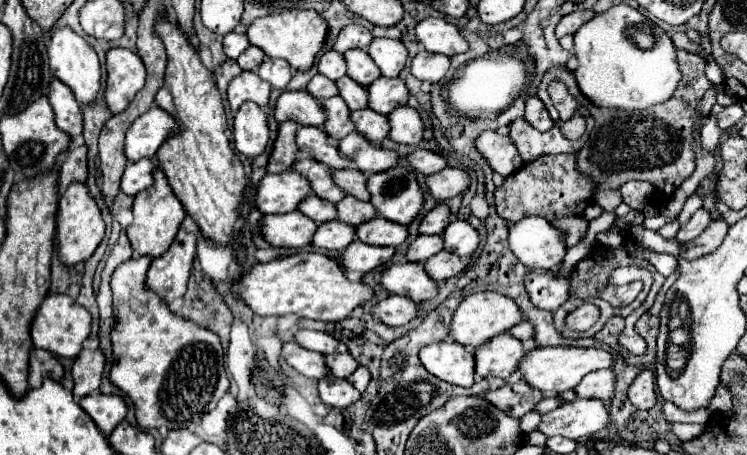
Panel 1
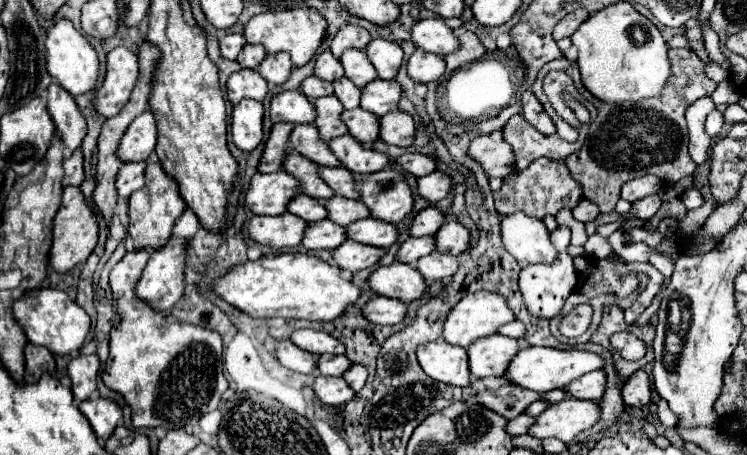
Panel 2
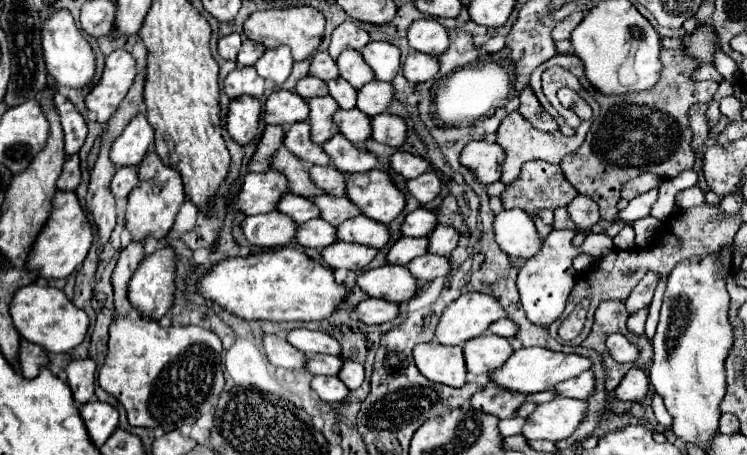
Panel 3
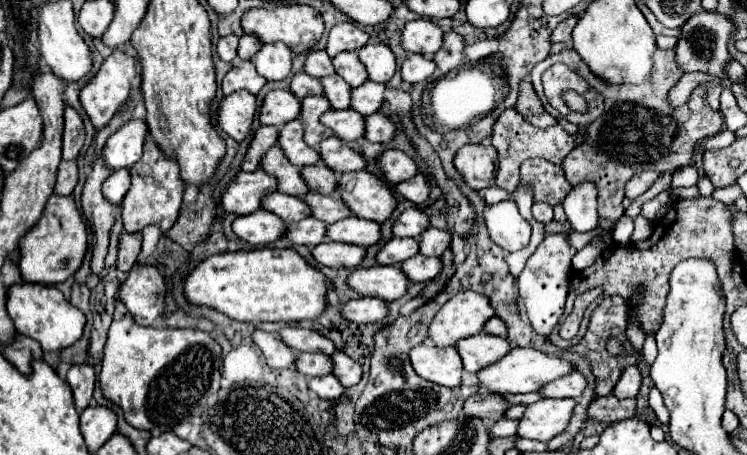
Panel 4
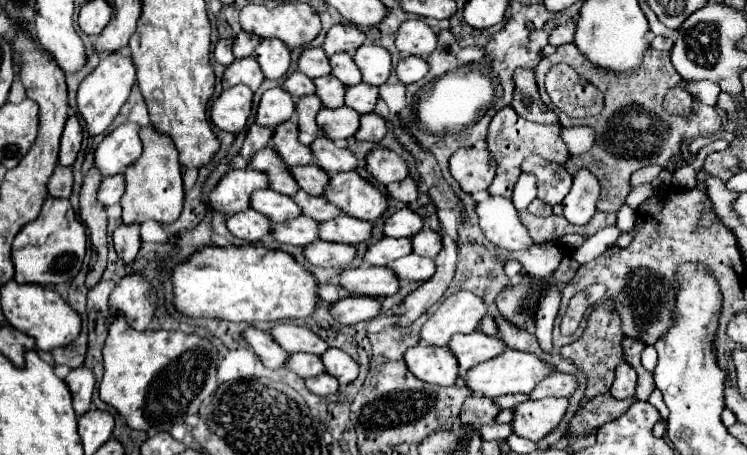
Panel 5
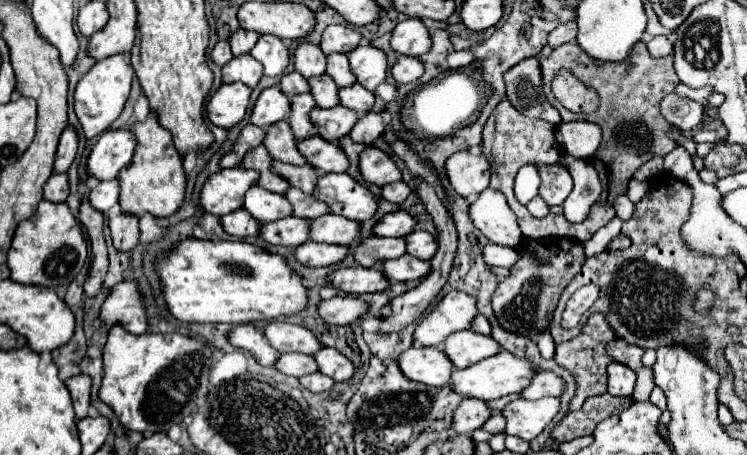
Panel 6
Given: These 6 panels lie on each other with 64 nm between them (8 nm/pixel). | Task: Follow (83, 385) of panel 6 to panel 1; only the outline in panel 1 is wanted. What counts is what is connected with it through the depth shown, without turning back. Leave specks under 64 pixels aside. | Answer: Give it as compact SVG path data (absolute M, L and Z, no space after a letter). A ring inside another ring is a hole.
M82 350L72 364L74 378L74 396L84 398L98 390L100 378L104 372L104 354L102 350Z

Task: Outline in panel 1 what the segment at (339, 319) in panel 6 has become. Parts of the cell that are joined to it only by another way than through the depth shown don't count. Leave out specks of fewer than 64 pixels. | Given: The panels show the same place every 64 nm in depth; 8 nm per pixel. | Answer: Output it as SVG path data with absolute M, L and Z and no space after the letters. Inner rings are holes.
M388 296L370 310L370 314L386 326L408 324L412 318L416 318L416 312L418 312L418 304L404 296Z

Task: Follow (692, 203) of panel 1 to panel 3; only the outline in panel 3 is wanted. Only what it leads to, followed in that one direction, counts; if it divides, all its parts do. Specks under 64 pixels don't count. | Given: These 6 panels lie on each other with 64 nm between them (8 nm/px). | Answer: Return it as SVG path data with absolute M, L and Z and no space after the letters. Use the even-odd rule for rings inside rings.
M698 186L686 188L684 192L676 194L676 206L680 206L680 208L692 208L692 206L698 206L702 202L704 202L704 194Z

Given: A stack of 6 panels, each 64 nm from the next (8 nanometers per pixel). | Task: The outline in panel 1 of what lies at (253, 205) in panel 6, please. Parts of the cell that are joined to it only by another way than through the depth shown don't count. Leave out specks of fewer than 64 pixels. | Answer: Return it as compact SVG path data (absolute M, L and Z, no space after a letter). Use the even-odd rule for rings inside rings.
M306 196L298 208L298 212L306 214L310 220L314 220L316 224L324 222L324 220L334 220L336 218L336 206L328 200L322 200L318 196Z

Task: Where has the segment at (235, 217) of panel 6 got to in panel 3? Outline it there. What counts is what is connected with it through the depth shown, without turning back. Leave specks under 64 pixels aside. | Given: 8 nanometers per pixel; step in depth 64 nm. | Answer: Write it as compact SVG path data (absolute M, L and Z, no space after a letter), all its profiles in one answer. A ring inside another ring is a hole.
M268 212L268 214L246 216L240 222L240 228L250 244L260 248L272 248L292 244L298 226L294 224L292 218L280 212Z

